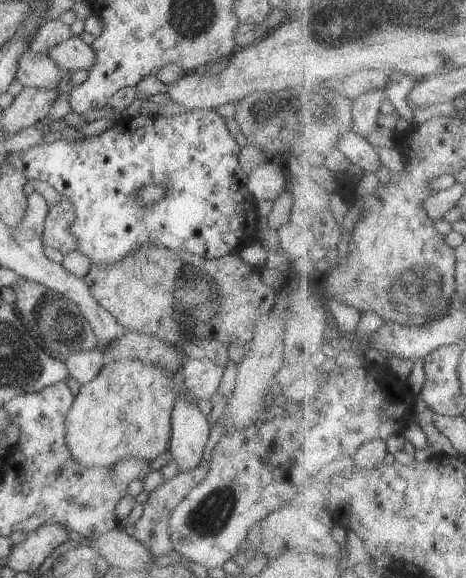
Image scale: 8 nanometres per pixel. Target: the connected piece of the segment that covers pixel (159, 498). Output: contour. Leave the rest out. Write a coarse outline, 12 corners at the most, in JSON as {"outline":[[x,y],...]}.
{"outline":[[211,461],[149,492],[134,534],[165,561],[171,514],[206,478]]}

